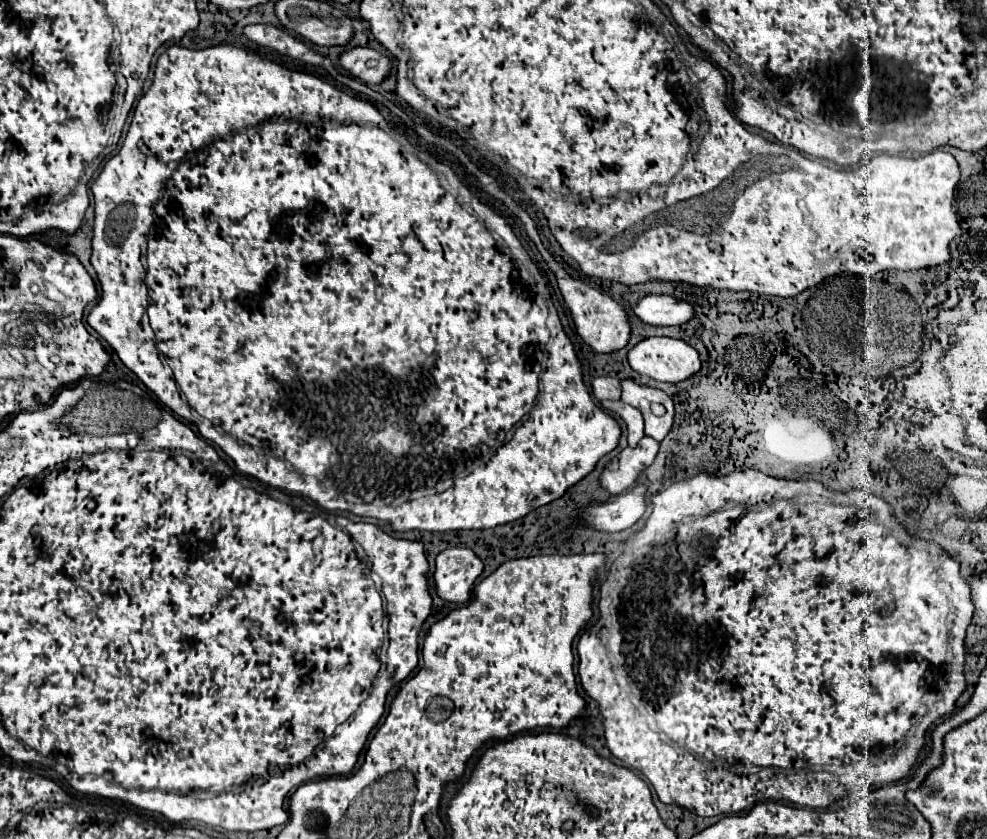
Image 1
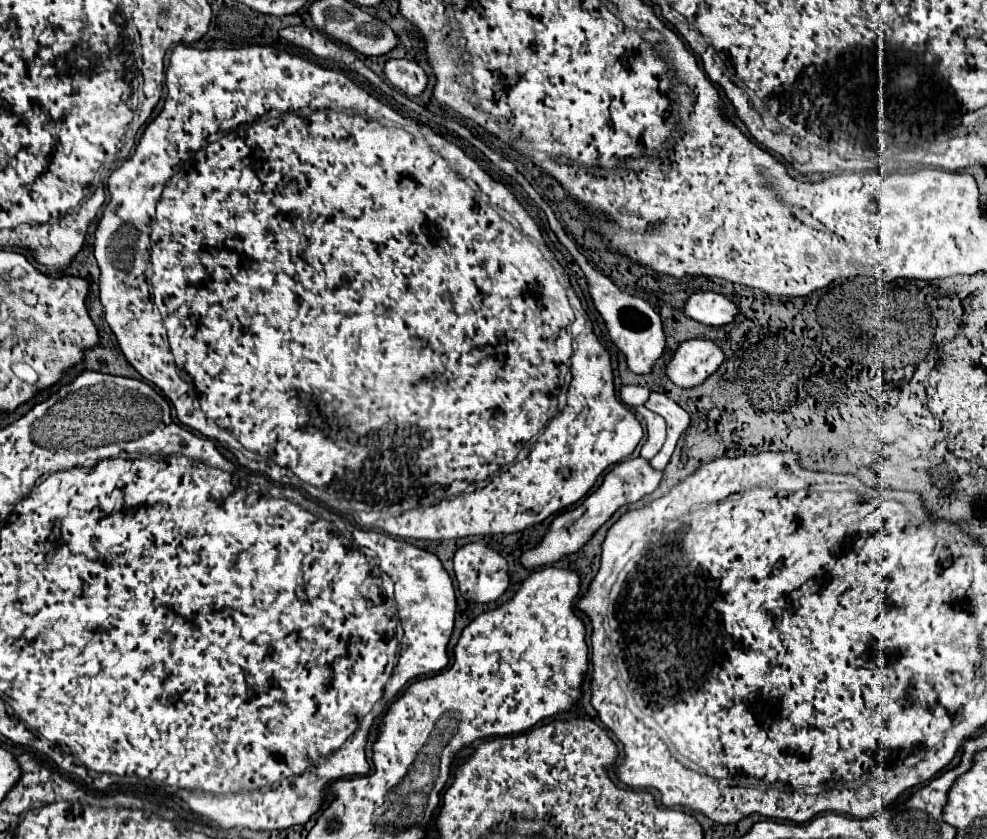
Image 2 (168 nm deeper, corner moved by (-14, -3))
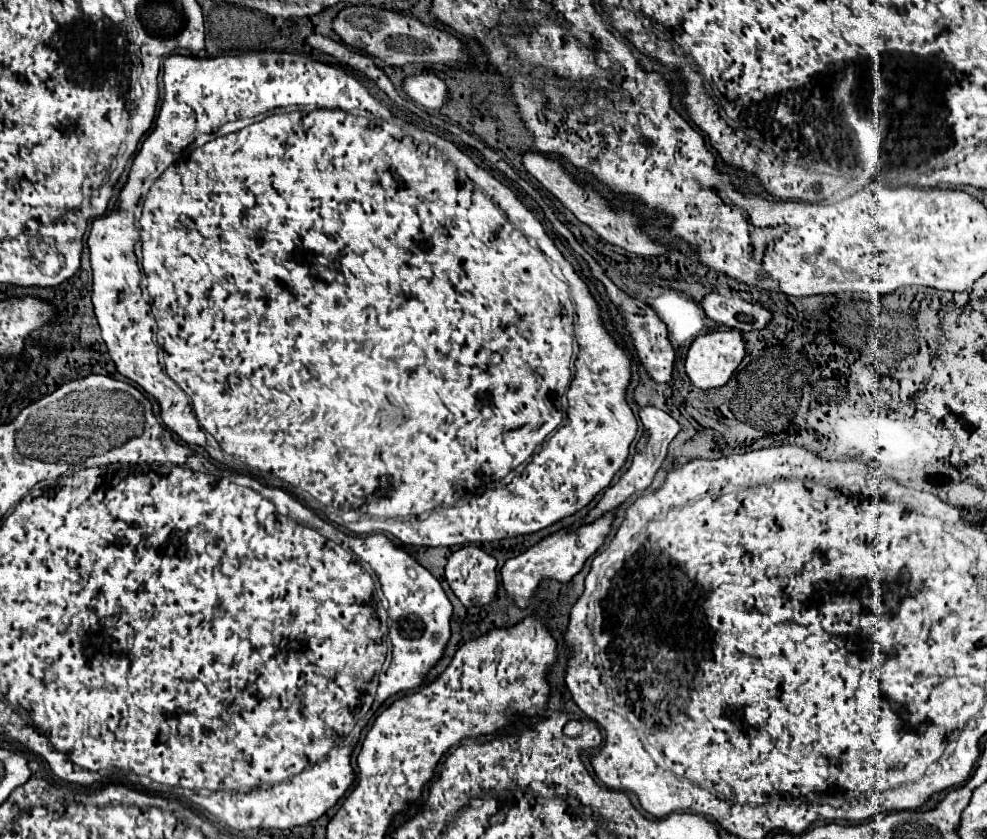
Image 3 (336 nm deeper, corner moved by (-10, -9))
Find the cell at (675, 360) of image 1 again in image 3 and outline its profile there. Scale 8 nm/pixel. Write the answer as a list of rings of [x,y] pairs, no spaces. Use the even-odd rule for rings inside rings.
[[[725,329],[725,331],[713,331],[707,335],[699,335],[693,345],[689,347],[687,361],[685,361],[685,371],[693,385],[701,389],[715,389],[721,385],[727,385],[731,379],[733,371],[739,367],[739,361],[743,361],[745,353],[745,341],[743,341],[743,331],[735,329]]]

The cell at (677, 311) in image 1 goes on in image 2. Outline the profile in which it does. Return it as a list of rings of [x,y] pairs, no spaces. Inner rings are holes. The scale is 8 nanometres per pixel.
[[[713,291],[693,293],[685,301],[683,315],[703,325],[725,325],[735,319],[737,307],[727,297]]]

